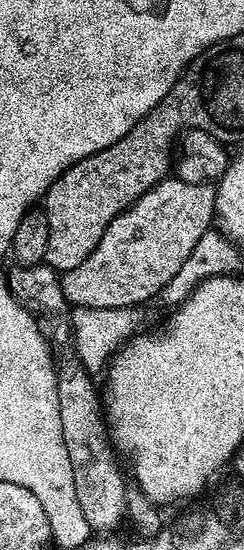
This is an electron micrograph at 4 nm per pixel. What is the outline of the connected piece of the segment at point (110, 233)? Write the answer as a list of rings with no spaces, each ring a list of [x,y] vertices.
[[[175,176],[164,178],[108,225],[94,252],[78,268],[59,275],[65,303],[86,310],[151,303],[177,275],[203,234],[213,229],[215,216],[215,185],[184,183]]]

